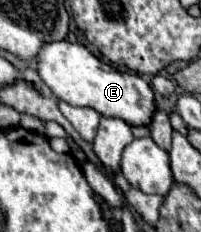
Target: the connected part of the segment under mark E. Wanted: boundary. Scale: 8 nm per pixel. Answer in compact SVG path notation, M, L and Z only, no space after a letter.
M66 40L44 44L38 54L38 74L58 100L64 100L72 106L94 108L98 114L120 118L130 126L150 126L152 116L158 110L154 90L142 76L120 72L118 68L106 64L102 68L102 62L82 44L70 44Z

